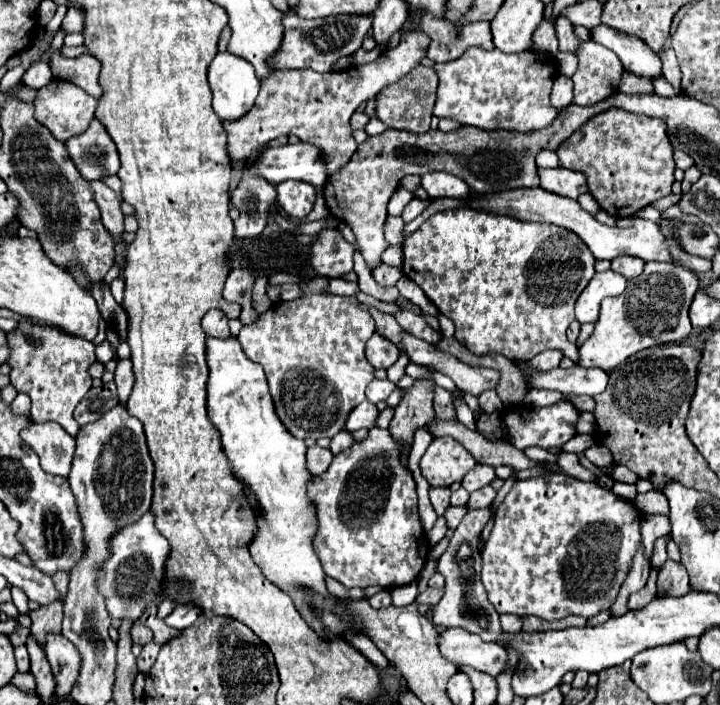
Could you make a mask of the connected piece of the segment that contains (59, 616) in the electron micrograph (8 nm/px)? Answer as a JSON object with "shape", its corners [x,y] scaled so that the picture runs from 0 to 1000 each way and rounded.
{"shape":[[[76,852],[68,855],[68,861],[57,861],[51,867],[46,867],[43,872],[43,898],[49,901],[49,906],[57,912],[63,909],[63,898],[68,895],[85,895],[85,881],[88,881],[88,852]]]}

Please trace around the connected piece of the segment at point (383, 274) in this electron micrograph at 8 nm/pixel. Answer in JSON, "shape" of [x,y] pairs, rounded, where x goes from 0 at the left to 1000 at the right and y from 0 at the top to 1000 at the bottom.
{"shape":[[[526,376],[526,379],[521,379],[521,382],[518,382],[518,396],[521,396],[529,407],[546,407],[557,393],[560,393],[557,379]]]}

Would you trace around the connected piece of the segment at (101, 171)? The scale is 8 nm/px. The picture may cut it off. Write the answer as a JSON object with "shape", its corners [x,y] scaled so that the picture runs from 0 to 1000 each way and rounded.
{"shape":[[[129,169],[118,191],[104,191],[101,197],[96,197],[96,203],[90,203],[90,209],[104,237],[110,240],[113,251],[121,257],[135,257],[149,248],[163,248],[168,237],[163,209],[154,191],[135,169]]]}

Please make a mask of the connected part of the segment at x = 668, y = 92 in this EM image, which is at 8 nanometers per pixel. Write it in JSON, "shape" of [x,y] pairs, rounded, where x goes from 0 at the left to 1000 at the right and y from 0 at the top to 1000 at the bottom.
{"shape":[[[924,109],[913,112],[913,118],[907,118],[907,121],[910,121],[910,132],[915,138],[940,138],[940,135],[946,135],[946,126],[938,126],[935,121],[929,121]]]}

